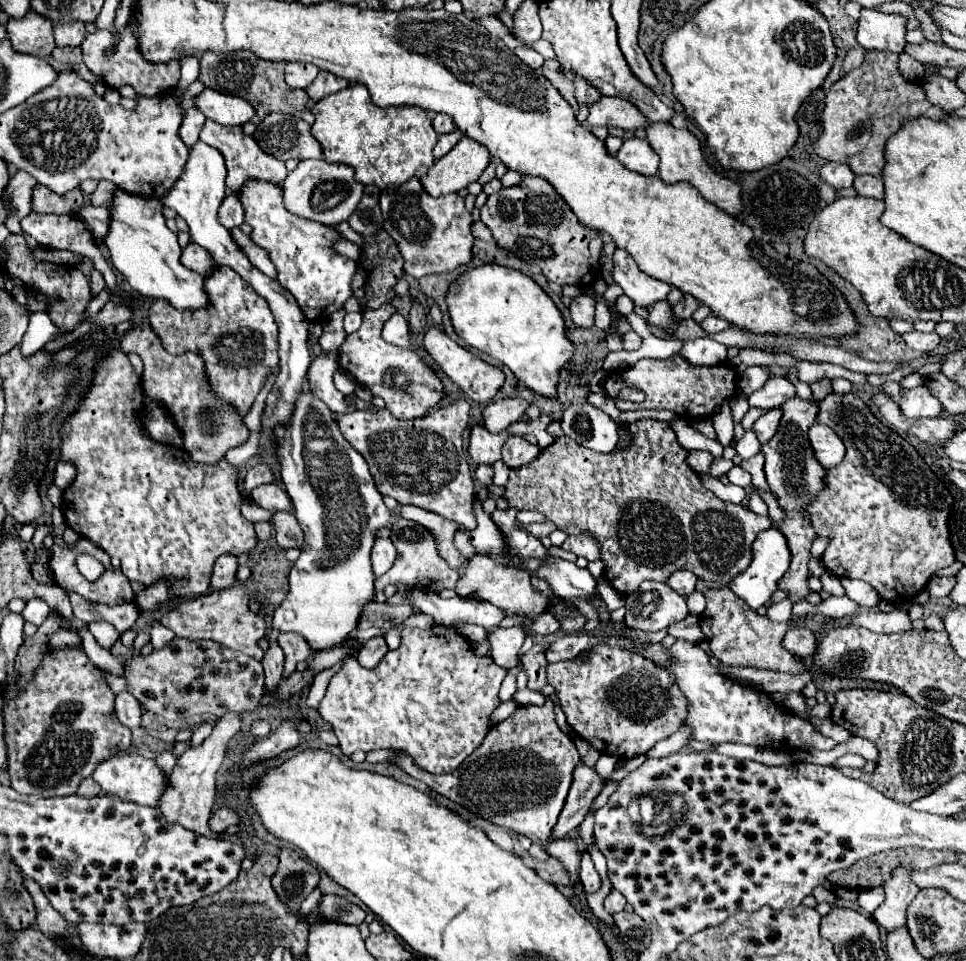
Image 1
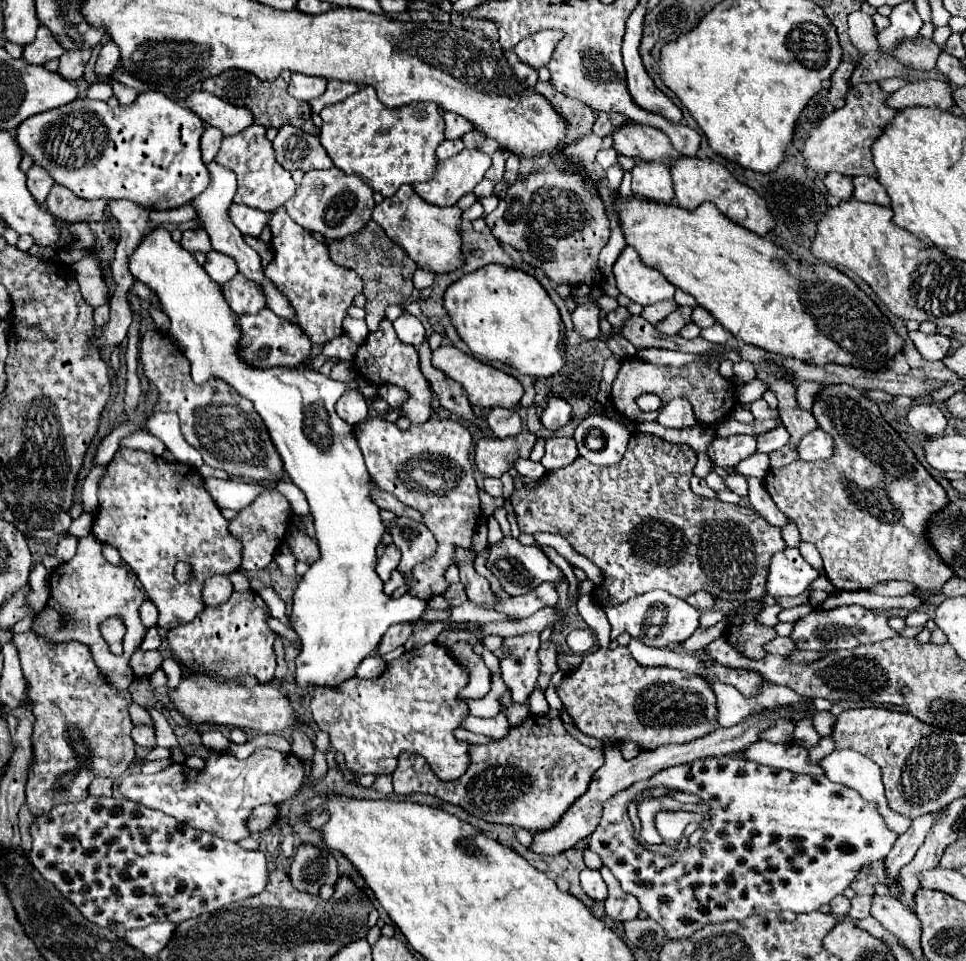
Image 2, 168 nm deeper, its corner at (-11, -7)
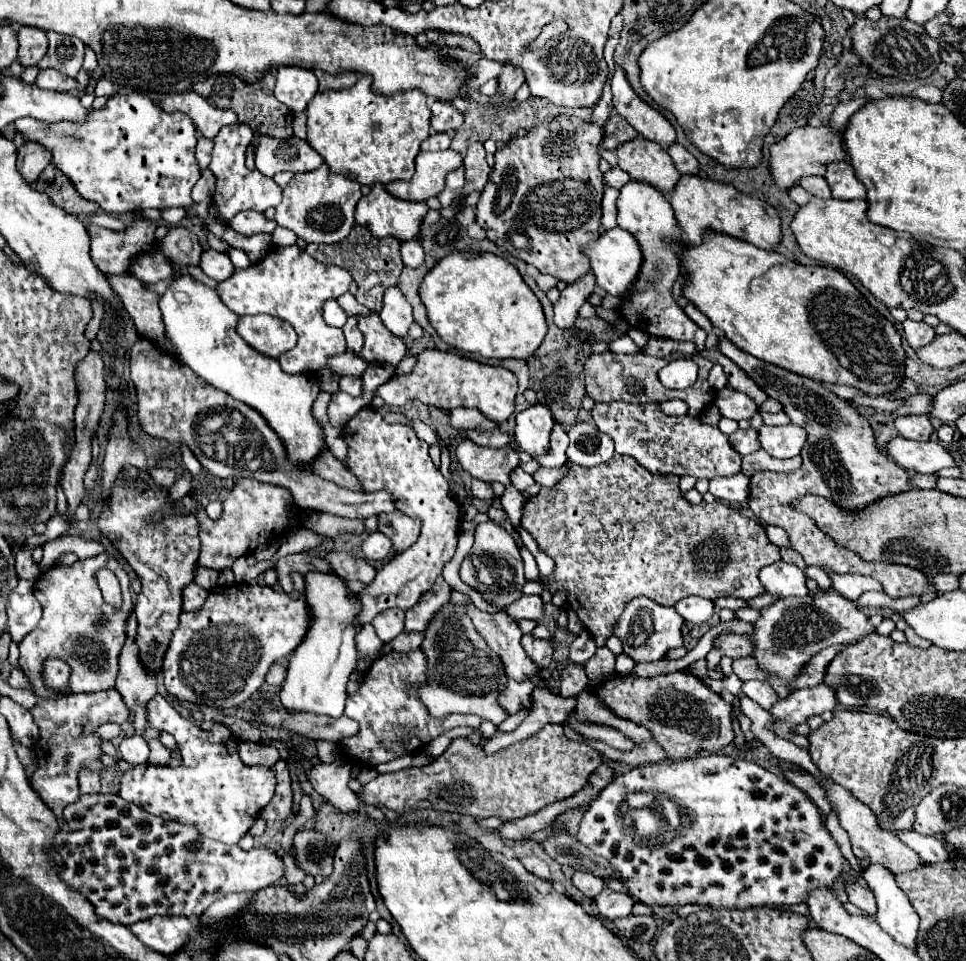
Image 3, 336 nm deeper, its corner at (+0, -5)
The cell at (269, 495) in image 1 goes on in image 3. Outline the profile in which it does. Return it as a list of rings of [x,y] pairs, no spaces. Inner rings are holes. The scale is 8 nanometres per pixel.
[[[238,479],[230,495],[222,503],[222,515],[218,521],[212,521],[204,509],[198,509],[194,513],[200,525],[198,563],[202,567],[216,569],[216,571],[222,571],[224,567],[232,567],[232,563],[238,557],[280,539],[286,533],[286,523],[290,519],[292,509],[296,509],[294,497],[284,487],[254,481],[254,479]]]

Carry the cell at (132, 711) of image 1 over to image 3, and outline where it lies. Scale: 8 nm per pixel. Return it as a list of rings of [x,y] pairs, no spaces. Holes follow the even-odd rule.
[[[134,735],[134,737],[124,737],[122,739],[122,743],[118,747],[118,753],[120,753],[118,755],[120,761],[126,761],[130,765],[140,765],[140,763],[148,761],[150,749],[148,749],[148,743],[142,737]]]

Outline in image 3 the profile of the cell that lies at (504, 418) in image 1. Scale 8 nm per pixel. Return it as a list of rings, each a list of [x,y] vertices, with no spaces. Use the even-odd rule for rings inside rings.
[[[458,407],[450,411],[450,425],[462,433],[468,429],[480,429],[480,431],[492,431],[498,425],[494,425],[492,421],[488,421],[482,413],[478,413],[478,409],[466,409],[466,407]]]

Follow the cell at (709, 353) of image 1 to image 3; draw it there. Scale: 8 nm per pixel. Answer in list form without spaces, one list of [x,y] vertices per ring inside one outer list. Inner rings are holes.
[[[622,335],[622,337],[616,337],[614,341],[610,341],[608,349],[614,351],[614,353],[634,353],[634,351],[638,351],[638,347],[634,345],[634,341],[628,335]]]

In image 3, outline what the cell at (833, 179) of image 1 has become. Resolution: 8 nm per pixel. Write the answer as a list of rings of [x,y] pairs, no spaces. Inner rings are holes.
[[[802,177],[798,181],[798,185],[802,189],[806,189],[808,193],[812,193],[814,197],[822,197],[822,199],[830,199],[830,187],[826,185],[826,179],[824,177]]]

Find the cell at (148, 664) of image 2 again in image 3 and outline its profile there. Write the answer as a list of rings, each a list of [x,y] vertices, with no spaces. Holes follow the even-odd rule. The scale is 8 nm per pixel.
[[[126,639],[124,649],[120,653],[120,673],[118,673],[116,689],[124,697],[126,707],[136,715],[134,717],[136,735],[144,737],[146,703],[158,691],[156,691],[156,677],[146,677],[146,669],[138,665],[138,645],[132,639]]]

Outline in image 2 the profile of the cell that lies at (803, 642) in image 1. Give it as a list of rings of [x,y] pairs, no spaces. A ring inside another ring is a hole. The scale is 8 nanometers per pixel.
[[[777,637],[773,639],[773,643],[769,643],[769,647],[765,647],[765,651],[769,653],[777,653],[777,655],[793,655],[797,649],[797,643],[791,637]]]

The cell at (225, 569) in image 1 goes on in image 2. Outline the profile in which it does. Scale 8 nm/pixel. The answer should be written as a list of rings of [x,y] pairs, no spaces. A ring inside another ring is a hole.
[[[213,575],[211,579],[205,581],[203,587],[205,605],[221,605],[229,599],[231,593],[233,593],[233,583],[227,575]]]

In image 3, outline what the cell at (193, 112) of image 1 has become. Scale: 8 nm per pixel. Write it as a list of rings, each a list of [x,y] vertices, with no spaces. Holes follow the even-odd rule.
[[[200,137],[198,145],[196,145],[196,161],[198,161],[200,169],[208,169],[210,155],[212,155],[212,139]]]

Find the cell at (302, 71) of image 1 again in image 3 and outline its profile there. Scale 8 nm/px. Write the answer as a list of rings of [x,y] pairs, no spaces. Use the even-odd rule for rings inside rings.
[[[290,65],[278,67],[274,95],[294,113],[304,111],[316,91],[318,91],[318,79],[310,69],[290,67]]]

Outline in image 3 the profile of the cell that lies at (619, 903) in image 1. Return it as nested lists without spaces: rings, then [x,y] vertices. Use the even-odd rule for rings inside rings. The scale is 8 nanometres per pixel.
[[[608,887],[596,897],[596,907],[598,907],[600,915],[606,919],[612,919],[612,921],[630,915],[632,905],[634,905],[634,901],[628,893],[616,893]]]

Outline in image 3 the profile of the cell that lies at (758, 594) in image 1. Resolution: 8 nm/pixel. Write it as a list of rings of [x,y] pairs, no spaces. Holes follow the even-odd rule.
[[[778,561],[778,563],[762,569],[760,581],[764,583],[766,591],[776,597],[790,597],[790,595],[804,597],[804,595],[808,595],[806,575],[792,563]]]

